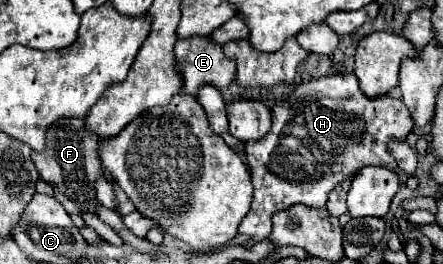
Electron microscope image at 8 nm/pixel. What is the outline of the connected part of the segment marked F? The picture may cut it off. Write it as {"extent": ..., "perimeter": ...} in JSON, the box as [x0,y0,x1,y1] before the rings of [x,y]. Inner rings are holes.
{"extent":[31,118,103,214],"perimeter":[[[61,118],[53,122],[45,132],[45,148],[41,152],[31,152],[39,176],[53,186],[55,198],[69,214],[95,212],[95,178],[103,174],[97,154],[97,136],[87,132],[83,122],[83,118]]]}

